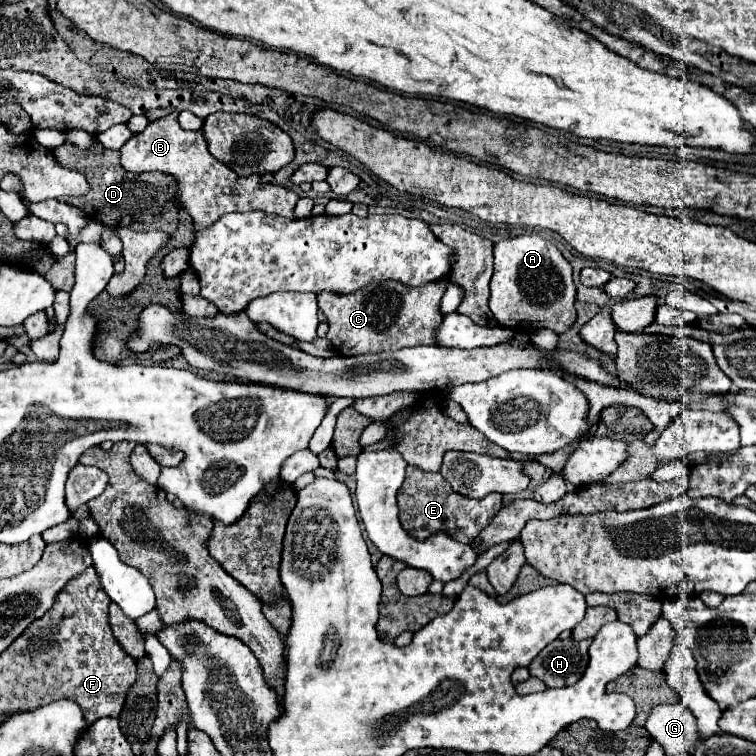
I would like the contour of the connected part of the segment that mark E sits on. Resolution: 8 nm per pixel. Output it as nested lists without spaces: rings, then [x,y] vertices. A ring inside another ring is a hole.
[[[411,465],[407,467],[405,481],[397,493],[397,503],[399,503],[399,521],[403,529],[411,533],[411,537],[423,541],[437,531],[445,531],[461,543],[471,543],[491,523],[495,513],[499,513],[503,507],[503,499],[499,493],[491,493],[481,501],[469,499],[455,493],[441,477],[441,473],[425,473]]]

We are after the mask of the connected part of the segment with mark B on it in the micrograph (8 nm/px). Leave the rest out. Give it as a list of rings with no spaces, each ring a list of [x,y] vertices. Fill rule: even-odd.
[[[177,111],[153,121],[145,131],[133,135],[121,149],[121,167],[125,171],[161,171],[177,181],[177,203],[191,215],[195,231],[201,231],[215,223],[225,213],[233,211],[263,211],[281,217],[293,217],[299,197],[273,183],[265,183],[261,177],[239,177],[233,169],[217,161],[207,151],[203,131],[185,131],[177,123]]]

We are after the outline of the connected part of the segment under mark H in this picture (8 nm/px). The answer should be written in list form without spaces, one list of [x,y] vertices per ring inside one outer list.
[[[555,639],[529,665],[531,677],[541,679],[547,687],[565,687],[577,683],[585,673],[589,661],[587,655],[589,645],[591,643],[587,643],[587,639],[585,641]]]

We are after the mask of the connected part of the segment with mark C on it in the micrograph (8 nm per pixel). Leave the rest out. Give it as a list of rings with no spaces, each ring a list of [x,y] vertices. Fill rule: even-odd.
[[[447,279],[427,283],[421,287],[409,287],[399,281],[383,281],[369,283],[367,287],[349,293],[319,293],[319,309],[325,313],[329,321],[327,339],[331,347],[339,355],[363,355],[375,351],[395,351],[403,347],[431,345],[431,337],[435,335],[435,325],[443,321],[439,313],[441,297],[447,289]]]

